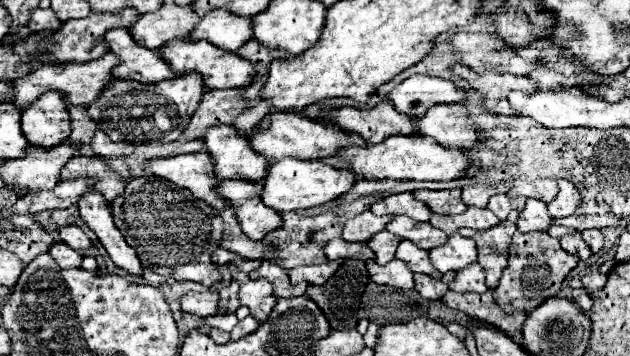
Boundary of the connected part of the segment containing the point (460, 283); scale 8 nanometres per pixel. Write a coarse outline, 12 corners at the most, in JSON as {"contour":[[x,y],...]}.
{"contour":[[470,264],[456,274],[454,292],[484,294],[484,270]]}

